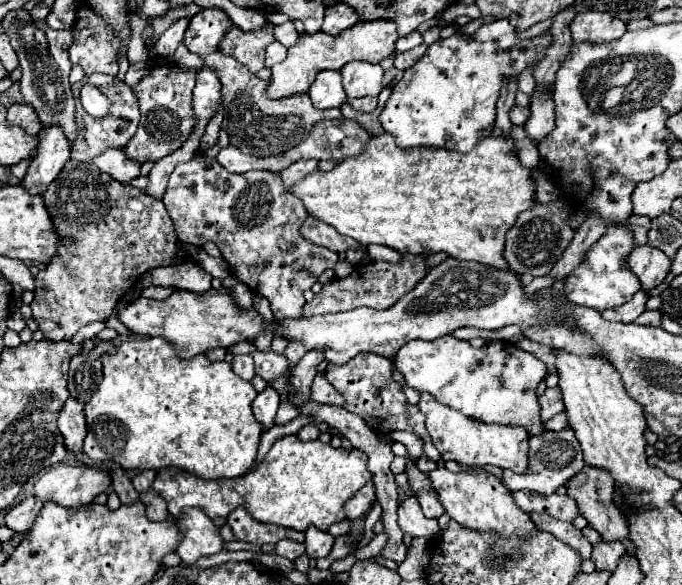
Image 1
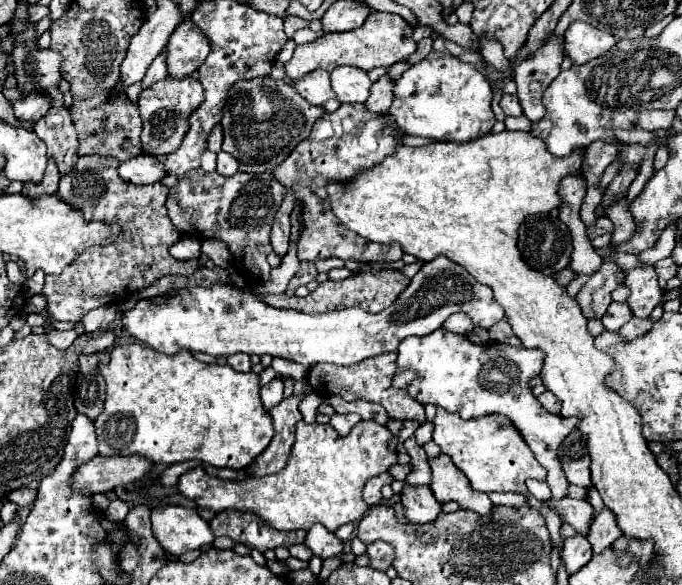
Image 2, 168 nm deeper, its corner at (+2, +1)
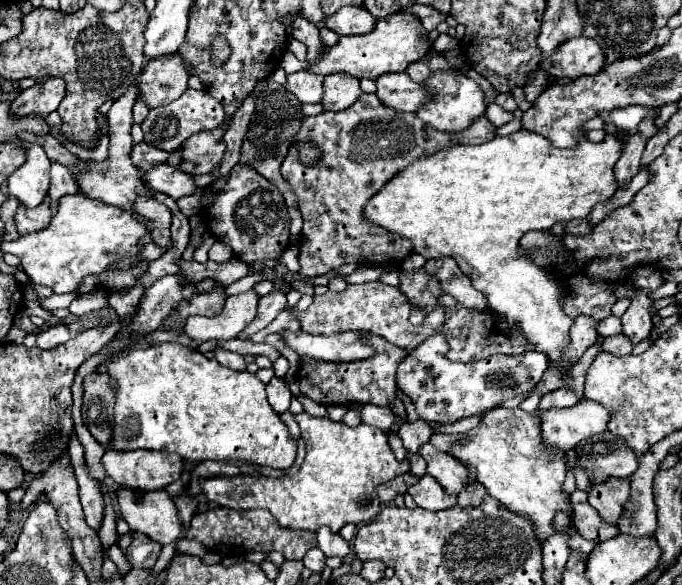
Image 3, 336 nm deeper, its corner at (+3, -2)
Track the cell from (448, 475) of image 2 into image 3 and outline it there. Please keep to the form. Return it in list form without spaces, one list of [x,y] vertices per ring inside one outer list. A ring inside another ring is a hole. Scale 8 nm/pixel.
[[[430,443],[420,449],[420,455],[426,459],[426,473],[432,475],[448,495],[460,495],[468,483],[468,469],[456,461],[450,453],[436,451]]]

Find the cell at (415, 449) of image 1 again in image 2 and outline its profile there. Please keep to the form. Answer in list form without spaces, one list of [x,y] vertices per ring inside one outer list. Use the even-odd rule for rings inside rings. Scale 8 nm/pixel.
[[[423,422],[423,424],[417,428],[415,438],[417,438],[417,442],[419,442],[421,446],[423,446],[425,442],[429,442],[429,440],[433,438],[433,424],[431,424],[431,422]]]

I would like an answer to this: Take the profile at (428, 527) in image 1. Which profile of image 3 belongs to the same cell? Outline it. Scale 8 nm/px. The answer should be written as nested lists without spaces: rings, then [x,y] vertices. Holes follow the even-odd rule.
[[[424,475],[418,483],[408,487],[408,495],[416,501],[418,507],[428,509],[428,511],[440,511],[440,509],[450,509],[456,505],[456,497],[450,497],[444,493],[440,483],[432,479],[430,475]]]

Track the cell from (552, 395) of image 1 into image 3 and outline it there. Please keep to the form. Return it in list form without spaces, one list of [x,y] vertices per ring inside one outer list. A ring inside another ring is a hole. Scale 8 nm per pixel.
[[[556,389],[548,395],[544,395],[540,399],[540,409],[552,409],[552,407],[558,407],[558,409],[564,409],[564,407],[572,407],[578,403],[578,397],[570,391],[570,389]]]

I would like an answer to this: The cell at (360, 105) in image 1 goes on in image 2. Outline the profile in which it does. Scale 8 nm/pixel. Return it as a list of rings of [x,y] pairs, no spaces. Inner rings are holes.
[[[383,74],[383,76],[373,84],[371,96],[369,96],[369,100],[365,102],[365,106],[367,106],[371,112],[387,114],[389,108],[391,108],[393,98],[395,98],[393,86],[395,86],[395,82],[393,82],[387,74]]]

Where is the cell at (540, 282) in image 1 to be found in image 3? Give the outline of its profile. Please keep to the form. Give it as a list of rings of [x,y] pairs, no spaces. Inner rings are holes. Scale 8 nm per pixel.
[[[632,105],[632,107],[624,107],[624,109],[616,109],[610,115],[608,113],[600,113],[600,117],[604,121],[610,119],[610,123],[614,123],[622,133],[626,135],[636,135],[638,123],[646,117],[656,117],[658,109],[652,107],[644,107],[644,105]]]

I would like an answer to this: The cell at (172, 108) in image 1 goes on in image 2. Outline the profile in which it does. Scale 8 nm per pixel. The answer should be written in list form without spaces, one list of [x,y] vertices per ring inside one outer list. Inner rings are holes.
[[[193,78],[185,80],[161,80],[153,88],[143,90],[139,98],[139,112],[143,118],[143,150],[145,154],[151,156],[161,156],[161,154],[171,154],[179,148],[183,136],[189,130],[189,116],[195,112],[205,100],[203,86],[199,82],[193,82]]]

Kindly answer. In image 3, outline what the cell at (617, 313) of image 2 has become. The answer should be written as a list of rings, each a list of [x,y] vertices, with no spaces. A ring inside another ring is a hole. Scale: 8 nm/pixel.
[[[610,315],[610,317],[606,317],[606,319],[602,319],[602,321],[598,323],[598,333],[600,333],[602,337],[618,335],[620,331],[622,331],[622,323],[620,323],[620,317],[616,317],[616,315]]]

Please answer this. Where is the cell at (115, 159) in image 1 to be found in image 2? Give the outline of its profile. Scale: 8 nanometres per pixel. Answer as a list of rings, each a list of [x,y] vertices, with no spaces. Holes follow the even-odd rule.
[[[145,154],[145,156],[137,156],[135,160],[121,162],[119,176],[131,184],[155,184],[163,176],[167,176],[167,170],[155,156]]]

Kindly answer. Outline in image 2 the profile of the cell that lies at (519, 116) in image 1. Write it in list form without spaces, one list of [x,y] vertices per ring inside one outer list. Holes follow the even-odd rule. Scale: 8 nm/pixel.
[[[503,94],[503,98],[501,98],[501,108],[503,108],[503,112],[507,114],[507,116],[519,116],[519,114],[523,114],[523,110],[521,110],[521,104],[519,104],[519,98],[513,94]]]

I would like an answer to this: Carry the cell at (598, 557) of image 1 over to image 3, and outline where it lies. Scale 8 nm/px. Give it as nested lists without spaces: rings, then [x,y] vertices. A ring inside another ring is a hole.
[[[608,479],[606,483],[590,483],[590,487],[588,503],[608,525],[616,525],[630,495],[630,483],[624,479]]]

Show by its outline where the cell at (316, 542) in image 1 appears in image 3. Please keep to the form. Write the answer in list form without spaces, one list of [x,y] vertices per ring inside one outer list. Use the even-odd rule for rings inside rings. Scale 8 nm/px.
[[[320,527],[316,531],[316,535],[318,535],[318,547],[324,551],[326,557],[340,557],[340,559],[344,559],[348,555],[350,547],[338,533],[332,533],[328,527]]]

